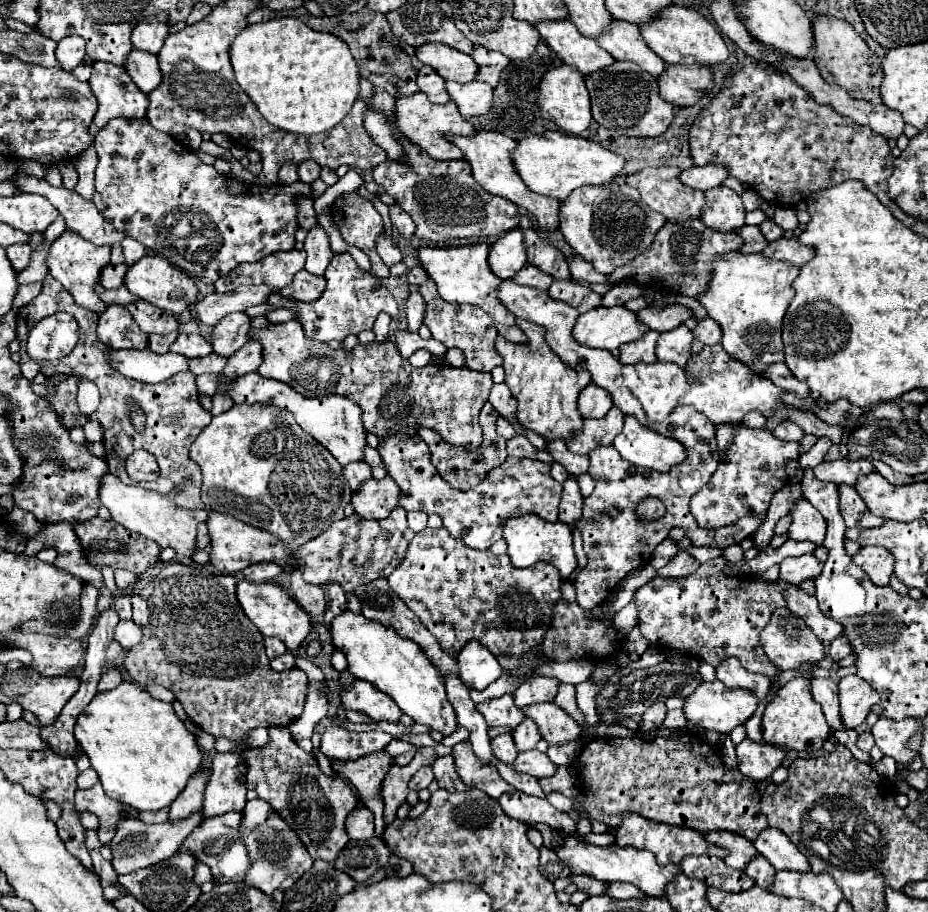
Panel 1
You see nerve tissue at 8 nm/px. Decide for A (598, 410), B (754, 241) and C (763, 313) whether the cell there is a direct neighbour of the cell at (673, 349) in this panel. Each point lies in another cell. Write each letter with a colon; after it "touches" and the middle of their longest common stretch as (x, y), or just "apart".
A: apart
B: apart
C: apart

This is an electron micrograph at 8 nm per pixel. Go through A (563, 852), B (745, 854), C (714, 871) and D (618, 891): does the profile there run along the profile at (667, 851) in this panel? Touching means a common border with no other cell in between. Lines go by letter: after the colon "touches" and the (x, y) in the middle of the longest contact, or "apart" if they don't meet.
A: touches (649, 851)
B: touches (716, 845)
C: touches (700, 855)
D: apart

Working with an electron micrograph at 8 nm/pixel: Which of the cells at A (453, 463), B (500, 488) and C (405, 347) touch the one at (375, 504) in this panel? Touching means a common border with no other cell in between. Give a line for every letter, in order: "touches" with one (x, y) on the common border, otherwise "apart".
A: apart
B: touches (398, 488)
C: apart

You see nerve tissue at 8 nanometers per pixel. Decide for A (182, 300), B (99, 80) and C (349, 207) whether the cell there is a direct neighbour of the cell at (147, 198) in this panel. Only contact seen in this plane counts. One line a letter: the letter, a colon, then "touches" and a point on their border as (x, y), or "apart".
A: touches (174, 265)
B: touches (118, 117)
C: apart

